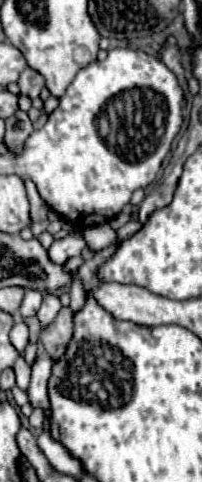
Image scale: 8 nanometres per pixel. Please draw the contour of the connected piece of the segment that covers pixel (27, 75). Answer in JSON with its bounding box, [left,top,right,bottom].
[18,67,44,99]

